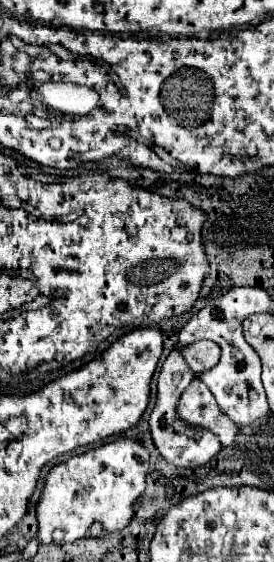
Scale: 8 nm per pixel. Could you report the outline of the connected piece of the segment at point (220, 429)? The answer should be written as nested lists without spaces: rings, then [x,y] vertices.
[[[200,380],[190,382],[190,386],[182,393],[178,414],[185,422],[214,432],[224,446],[230,446],[238,434],[238,426],[230,422],[222,410],[218,410],[212,392]]]

